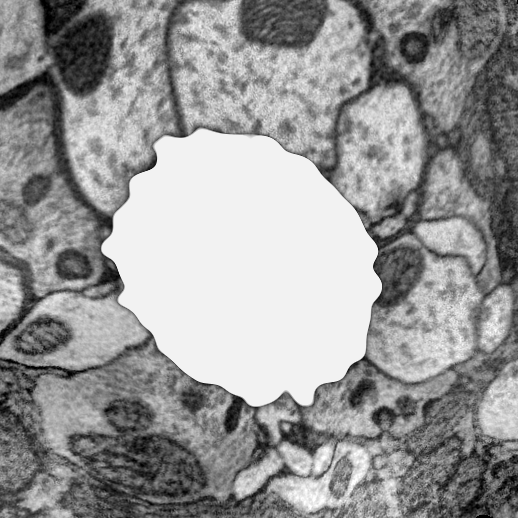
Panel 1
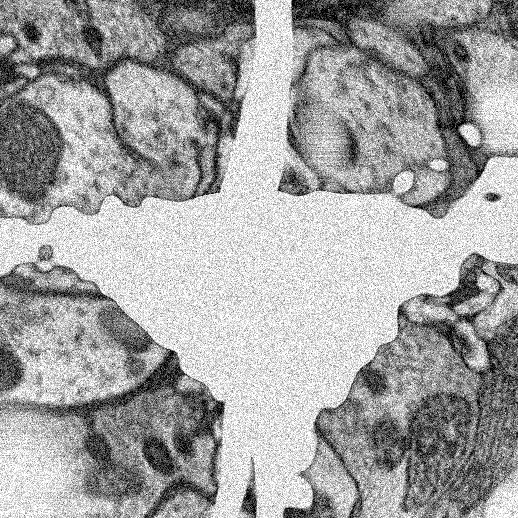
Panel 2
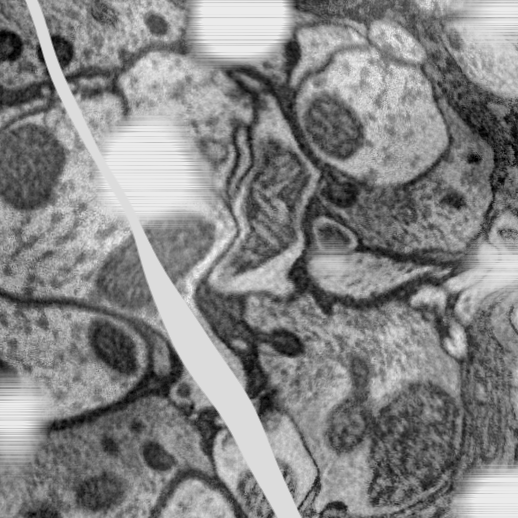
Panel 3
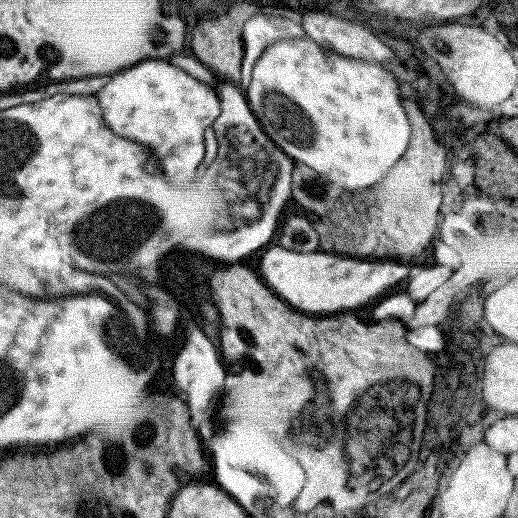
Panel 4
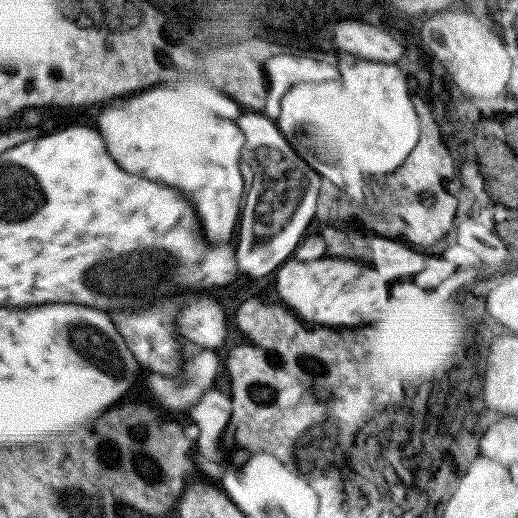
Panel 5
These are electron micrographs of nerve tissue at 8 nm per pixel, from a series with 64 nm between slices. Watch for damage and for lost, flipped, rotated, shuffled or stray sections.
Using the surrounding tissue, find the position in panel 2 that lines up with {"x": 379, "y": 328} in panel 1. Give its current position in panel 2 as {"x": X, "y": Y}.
{"x": 385, "y": 175}

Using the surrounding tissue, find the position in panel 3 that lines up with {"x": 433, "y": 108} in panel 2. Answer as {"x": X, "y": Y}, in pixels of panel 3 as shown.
{"x": 434, "y": 86}

